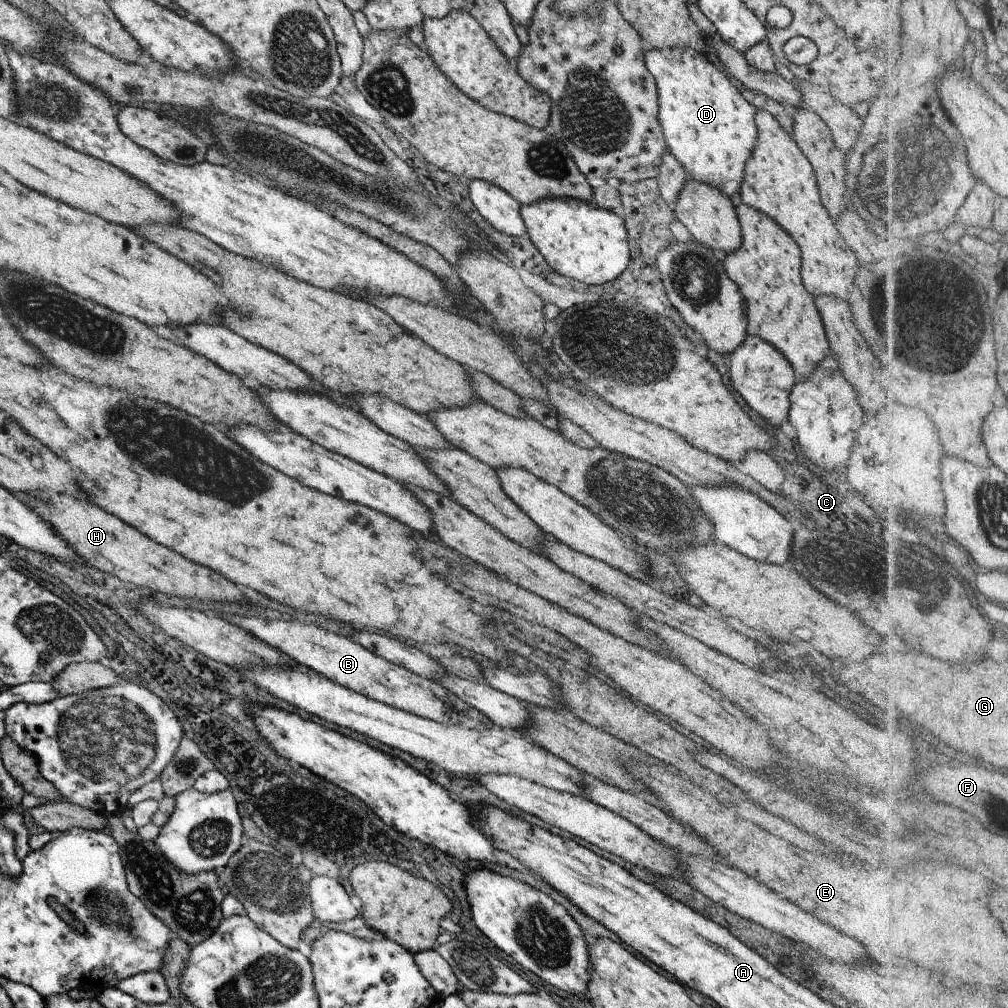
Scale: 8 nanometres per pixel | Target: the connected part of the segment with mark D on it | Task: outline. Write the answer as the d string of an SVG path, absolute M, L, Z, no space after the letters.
M689 47L643 49L645 68L652 74L656 86L657 120L666 142L666 149L680 162L689 178L707 183L729 197L740 189L745 161L756 143L756 108L741 96L731 85L726 74L717 69L706 55L706 52L700 53Z

